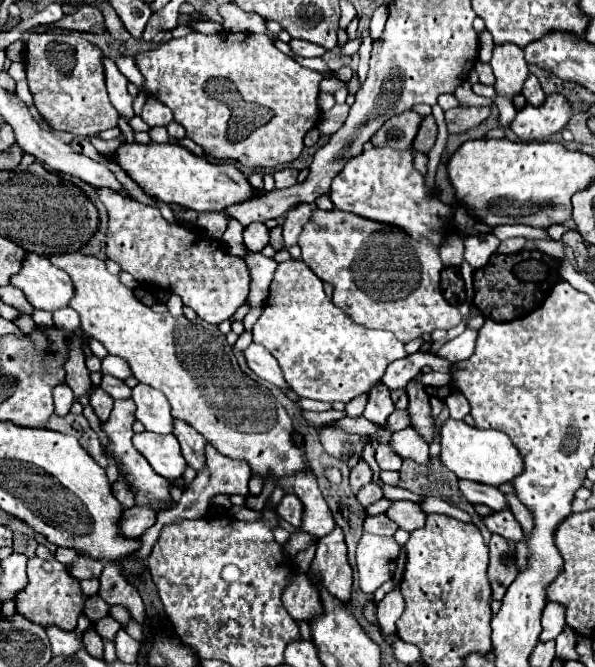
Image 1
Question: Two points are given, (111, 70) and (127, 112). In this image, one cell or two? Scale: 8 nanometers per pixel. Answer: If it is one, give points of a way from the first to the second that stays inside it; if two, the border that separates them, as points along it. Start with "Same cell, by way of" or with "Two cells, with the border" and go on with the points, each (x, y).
Same cell, by way of (114, 91)

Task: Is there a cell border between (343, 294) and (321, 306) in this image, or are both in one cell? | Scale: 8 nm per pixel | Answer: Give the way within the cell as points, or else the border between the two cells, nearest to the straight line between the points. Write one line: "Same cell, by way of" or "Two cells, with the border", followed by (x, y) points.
Two cells, with the border (332, 299), (333, 303), (338, 308), (341, 308), (342, 312), (346, 313), (346, 316), (350, 317), (350, 320), (365, 328)

